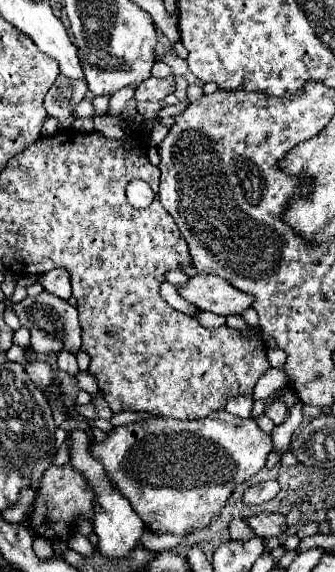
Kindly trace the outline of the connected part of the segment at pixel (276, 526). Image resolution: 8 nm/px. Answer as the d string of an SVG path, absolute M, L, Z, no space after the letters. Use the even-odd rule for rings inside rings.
M259 514L259 516L251 516L251 518L245 518L245 522L249 524L249 528L253 530L255 536L261 536L261 538L279 538L283 532L285 532L285 516L283 514Z

